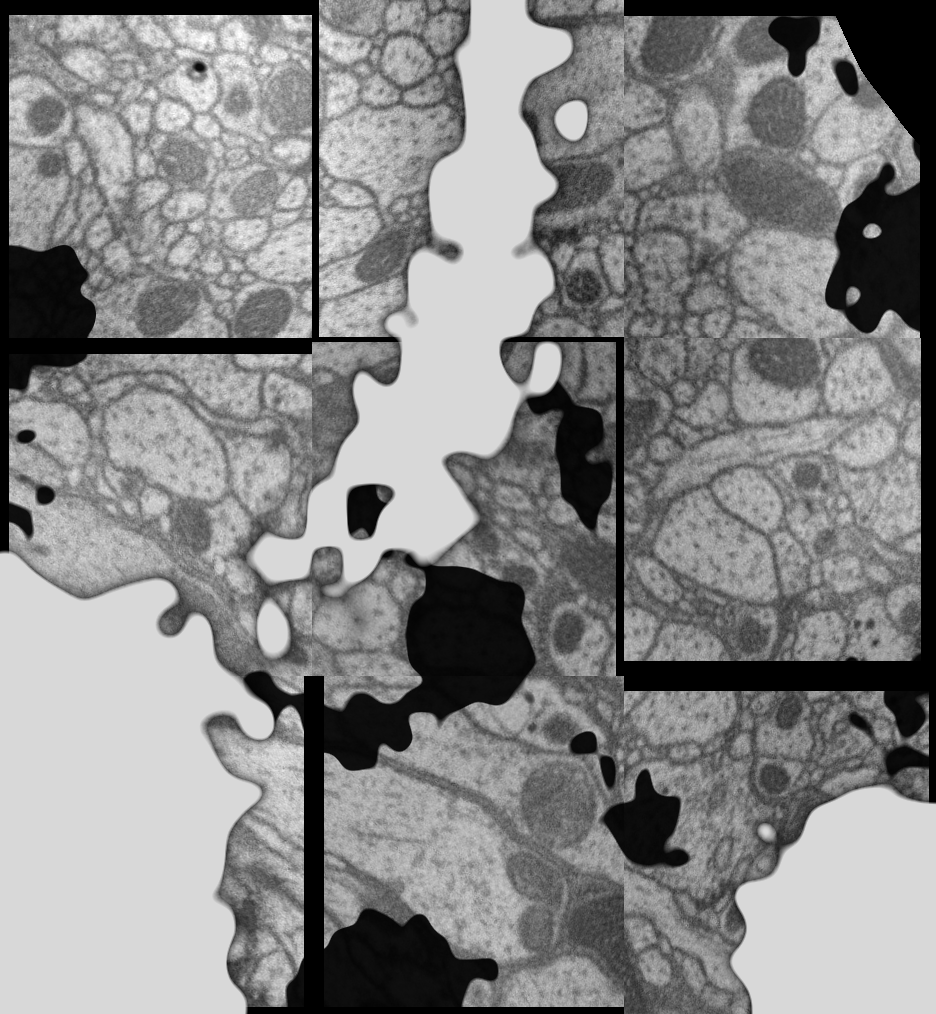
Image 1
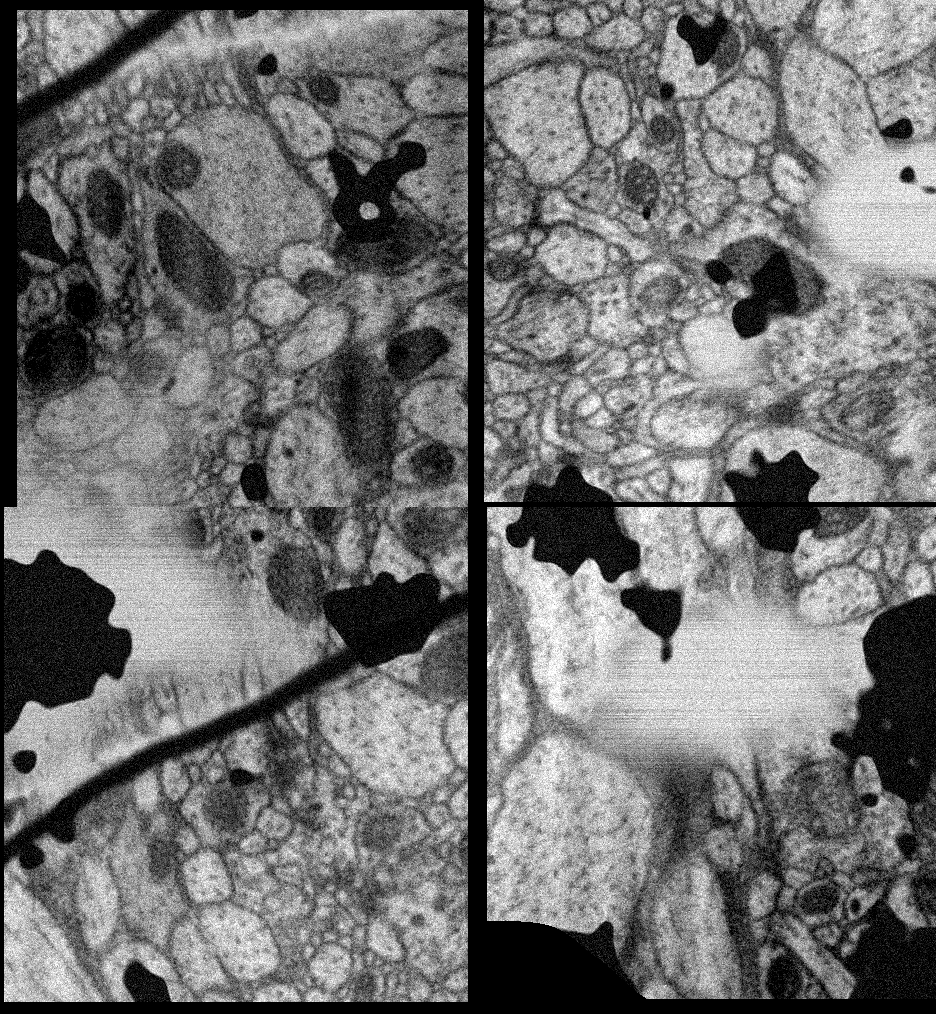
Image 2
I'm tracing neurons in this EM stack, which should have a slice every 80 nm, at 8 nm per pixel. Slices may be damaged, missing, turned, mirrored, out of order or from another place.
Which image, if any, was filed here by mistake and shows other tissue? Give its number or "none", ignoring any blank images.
none

